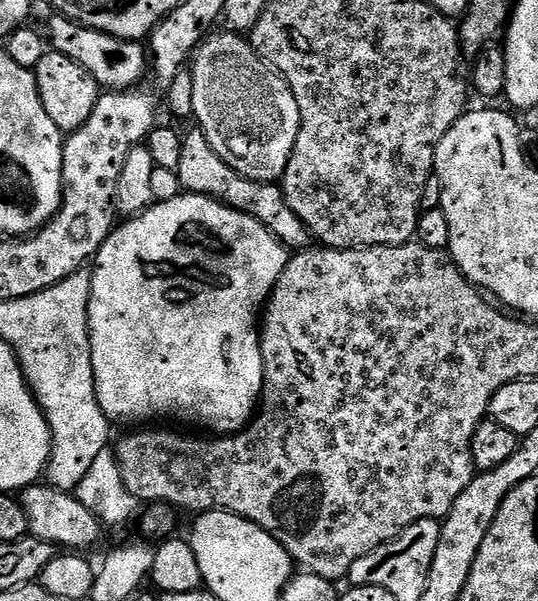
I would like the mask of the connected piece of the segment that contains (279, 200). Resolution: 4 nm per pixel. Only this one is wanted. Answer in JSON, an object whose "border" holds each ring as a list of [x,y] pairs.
{"border":[[[193,128],[189,135],[186,133],[182,137],[181,159],[176,172],[182,191],[214,198],[232,210],[238,210],[259,220],[259,224],[263,224],[263,228],[267,228],[267,232],[271,232],[271,236],[275,236],[275,240],[282,242],[285,249],[290,252],[310,249],[310,232],[295,216],[295,212],[291,212],[280,185],[271,182],[256,182],[235,172],[235,168],[228,166],[219,156],[219,152],[215,152],[215,148],[211,148],[207,136],[200,128]]]}

